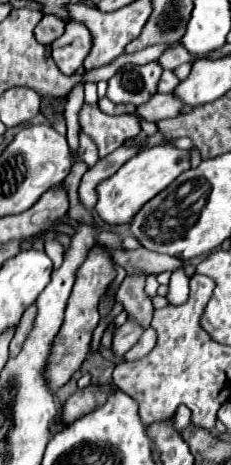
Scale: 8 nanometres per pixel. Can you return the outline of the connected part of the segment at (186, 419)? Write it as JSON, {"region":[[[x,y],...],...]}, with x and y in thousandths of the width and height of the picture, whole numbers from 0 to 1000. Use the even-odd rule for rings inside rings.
{"region":[[[801,871],[775,873],[753,897],[753,918],[771,927],[792,925],[827,912],[827,884]]]}

